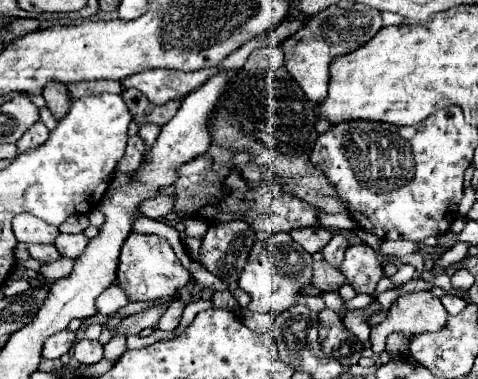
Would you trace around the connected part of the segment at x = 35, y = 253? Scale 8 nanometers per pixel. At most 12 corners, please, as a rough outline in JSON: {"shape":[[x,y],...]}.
{"shape":[[30,244],[32,258],[52,262],[60,258],[54,244]]}

